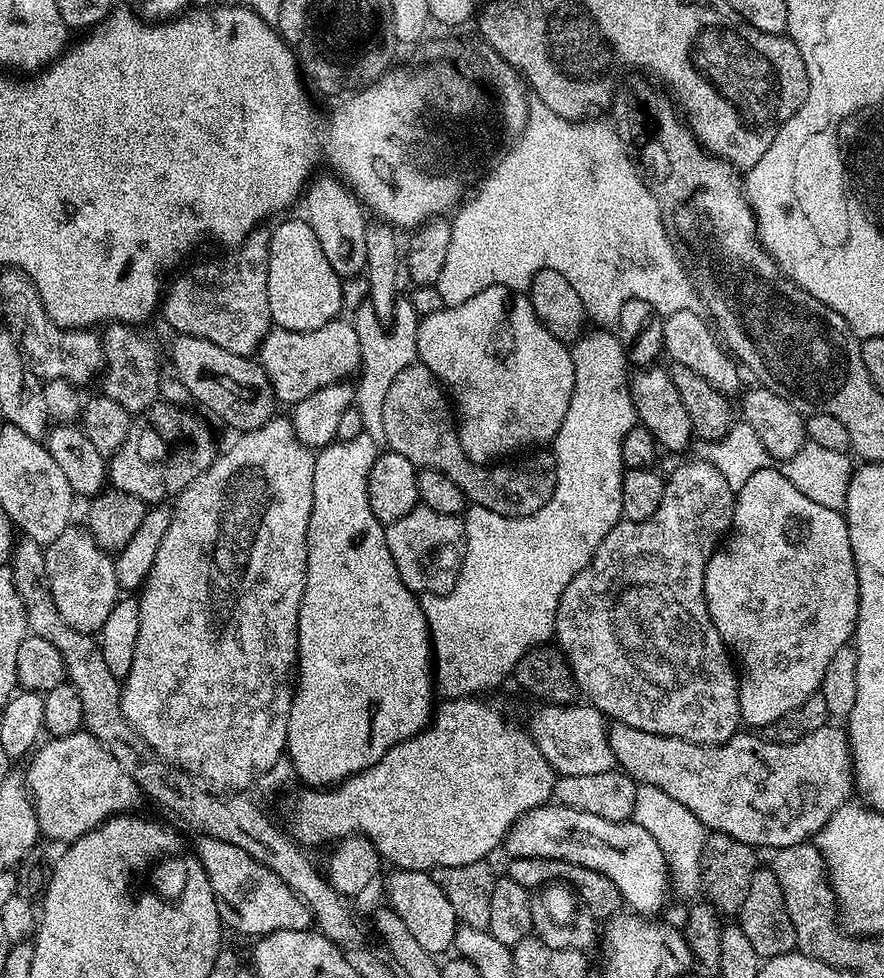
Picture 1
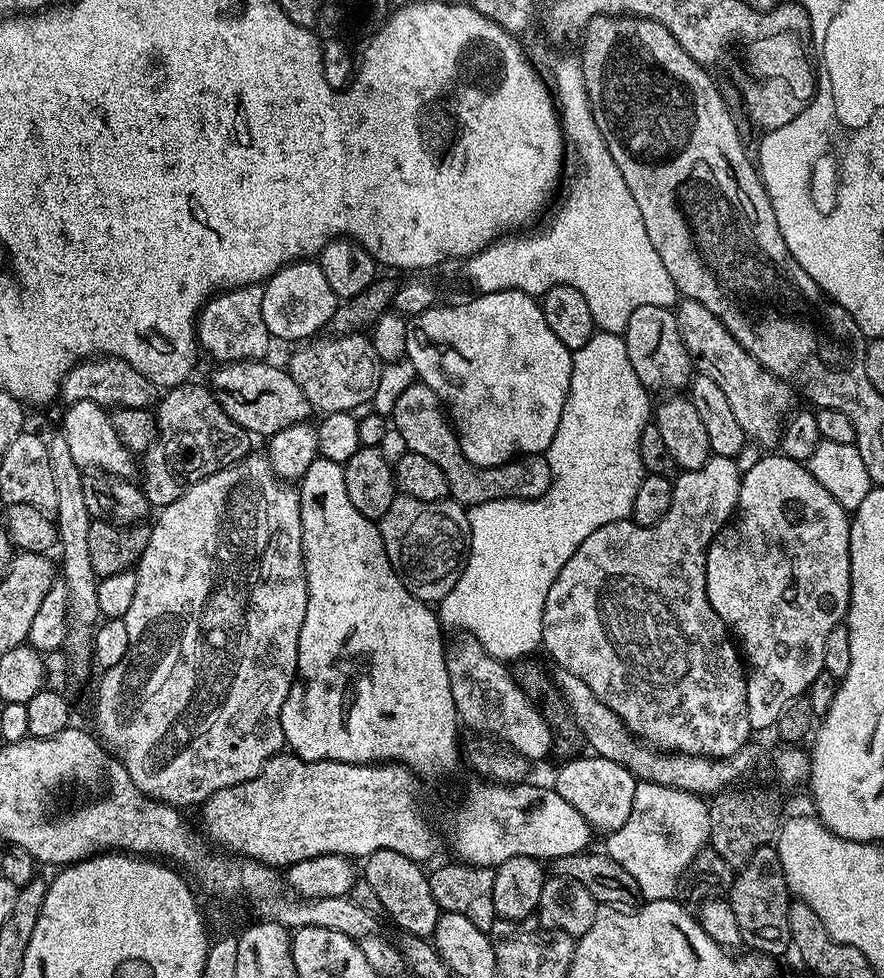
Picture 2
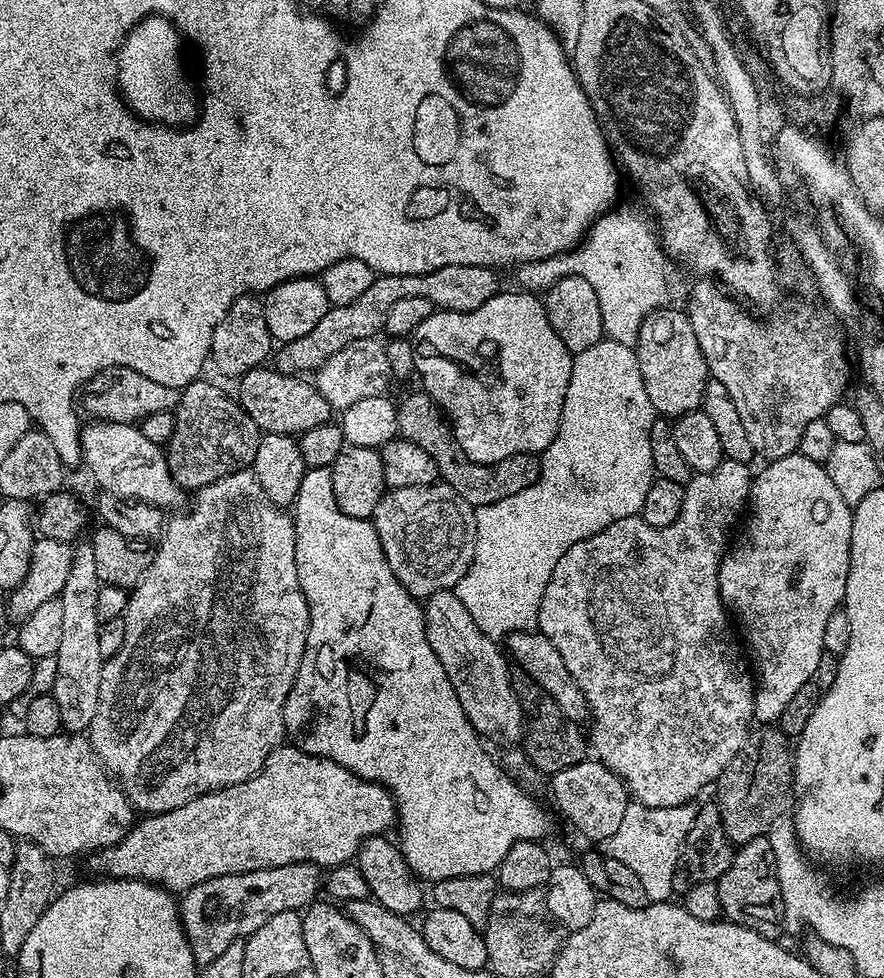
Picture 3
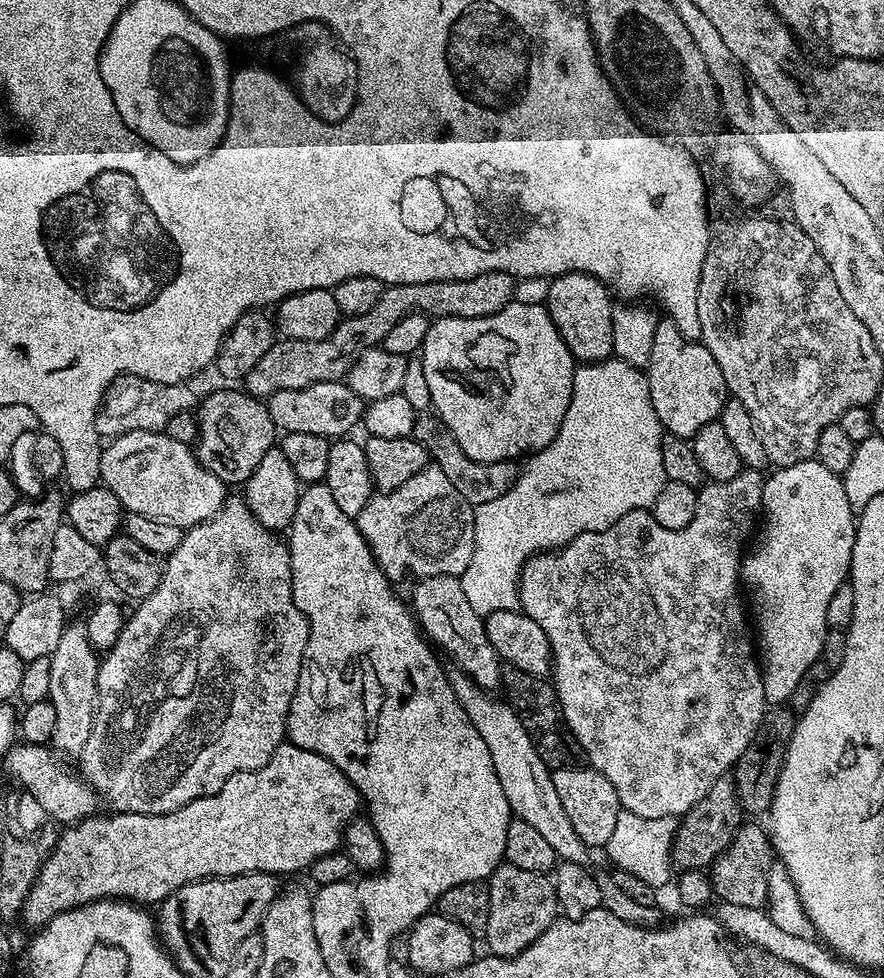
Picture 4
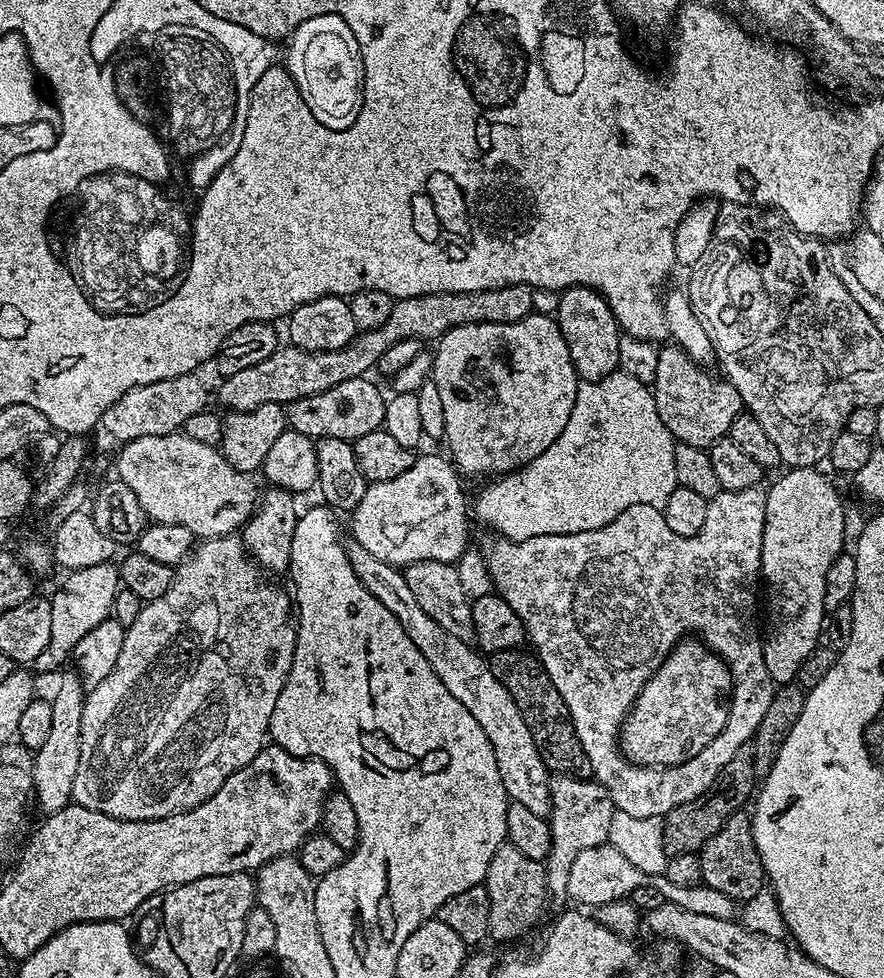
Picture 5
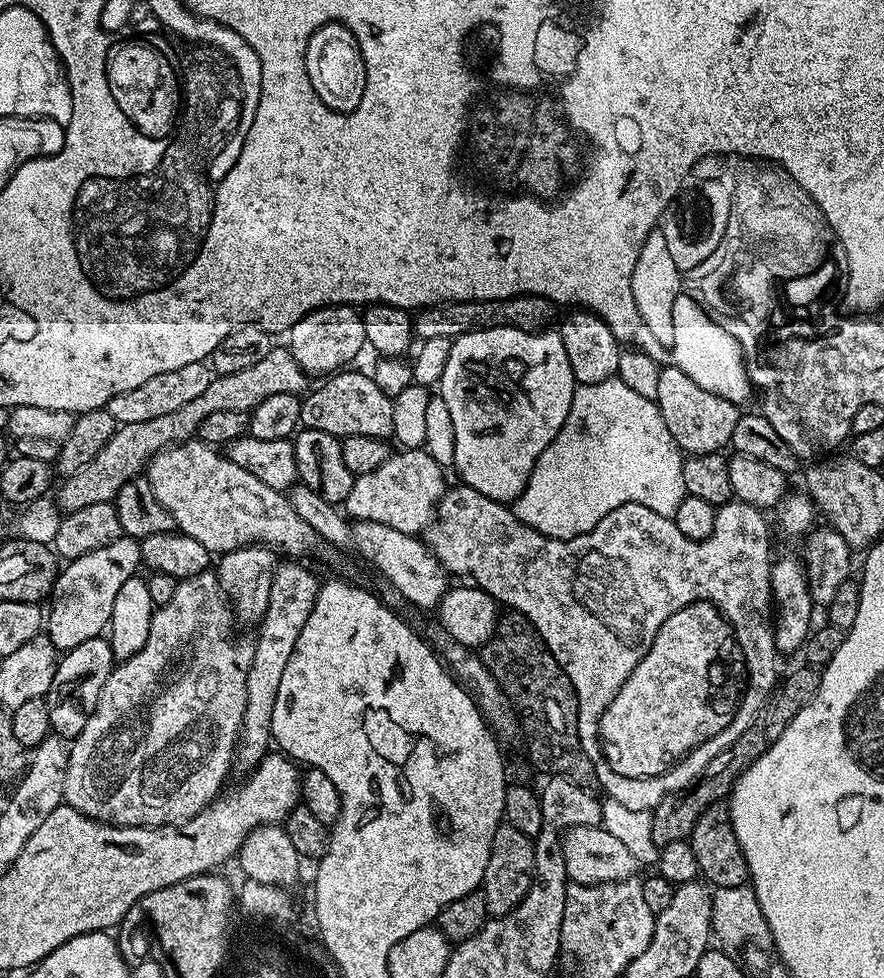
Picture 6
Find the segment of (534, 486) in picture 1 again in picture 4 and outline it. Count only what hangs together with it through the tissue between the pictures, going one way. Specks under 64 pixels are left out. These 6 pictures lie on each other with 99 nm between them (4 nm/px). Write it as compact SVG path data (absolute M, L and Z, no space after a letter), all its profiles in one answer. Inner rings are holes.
M435 414L417 415L411 437L425 448L429 461L435 468L442 470L446 478L450 478L454 490L458 490L458 494L462 494L462 498L466 498L466 502L470 505L475 506L482 502L491 502L493 498L502 498L502 494L506 494L506 490L510 490L510 486L514 486L516 479L520 477L522 468L515 460L474 462L474 458L470 458L466 450L458 446L458 438L450 434L446 422L442 422Z

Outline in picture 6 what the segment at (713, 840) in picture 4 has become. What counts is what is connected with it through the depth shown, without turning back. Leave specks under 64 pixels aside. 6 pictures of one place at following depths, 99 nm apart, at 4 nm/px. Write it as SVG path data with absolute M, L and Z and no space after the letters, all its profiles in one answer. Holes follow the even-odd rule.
M753 722L749 728L742 730L742 738L738 738L738 742L734 742L734 746L730 749L733 772L720 772L717 776L705 775L691 788L685 788L682 792L675 792L662 798L662 802L658 802L658 806L651 811L654 822L654 842L657 849L666 846L666 842L688 840L694 830L694 822L698 822L700 815L712 804L719 804L729 799L737 774L749 768L767 750L769 743L764 733L763 723Z

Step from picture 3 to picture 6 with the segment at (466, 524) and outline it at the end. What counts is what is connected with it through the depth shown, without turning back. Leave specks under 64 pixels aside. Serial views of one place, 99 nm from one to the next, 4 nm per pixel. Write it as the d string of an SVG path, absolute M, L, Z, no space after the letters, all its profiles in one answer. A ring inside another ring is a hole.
M423 447L393 451L392 457L378 466L378 470L356 477L350 498L343 502L343 511L353 521L380 522L407 536L423 533L432 523L436 505L446 491L444 474L445 469Z

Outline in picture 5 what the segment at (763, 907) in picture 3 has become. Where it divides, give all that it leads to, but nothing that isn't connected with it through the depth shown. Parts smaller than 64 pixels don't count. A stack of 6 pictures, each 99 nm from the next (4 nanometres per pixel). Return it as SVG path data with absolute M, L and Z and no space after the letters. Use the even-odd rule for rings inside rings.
M747 811L730 814L726 822L700 848L702 862L702 883L713 887L733 902L743 902L754 898L766 886L762 858L754 846L752 818Z

